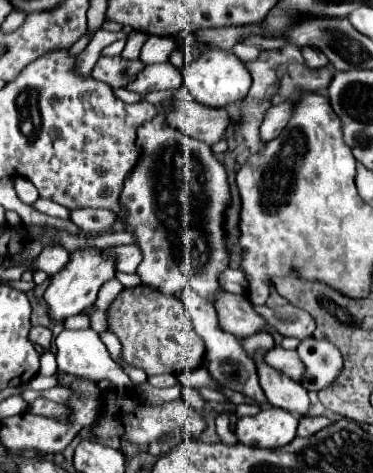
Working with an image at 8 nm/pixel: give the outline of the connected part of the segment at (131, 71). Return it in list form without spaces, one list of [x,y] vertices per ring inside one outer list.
[[[121,55],[101,57],[95,65],[95,69],[91,71],[91,77],[117,89],[117,87],[127,87],[133,79],[137,79],[137,75],[143,71],[143,67],[145,67],[145,63],[141,59],[131,61]]]

